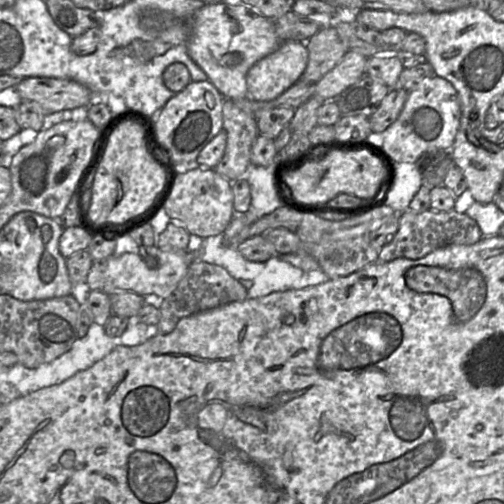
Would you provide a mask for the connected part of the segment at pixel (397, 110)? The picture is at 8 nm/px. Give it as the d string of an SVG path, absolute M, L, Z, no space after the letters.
M391 89L378 108L369 116L373 134L383 133L399 117L409 92L404 89Z

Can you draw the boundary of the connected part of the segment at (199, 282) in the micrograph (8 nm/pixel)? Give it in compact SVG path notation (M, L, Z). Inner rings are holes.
M193 260L186 276L180 281L175 291L167 298L160 300L161 317L157 324L159 334L172 332L178 321L184 317L245 299L247 299L247 289L226 269L216 264Z

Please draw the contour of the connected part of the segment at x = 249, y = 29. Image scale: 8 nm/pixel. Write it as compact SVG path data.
M208 3L194 14L187 51L225 98L242 99L249 97L246 83L248 70L257 61L277 50L282 42L275 32L273 20L253 7L244 3Z

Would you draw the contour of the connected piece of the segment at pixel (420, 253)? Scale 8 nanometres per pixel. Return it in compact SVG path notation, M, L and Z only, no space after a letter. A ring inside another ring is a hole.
M428 209L420 213L407 210L397 215L399 215L398 231L393 240L379 251L379 262L389 262L396 258L420 259L440 247L453 244L472 245L483 237L474 219L454 209L450 211Z

